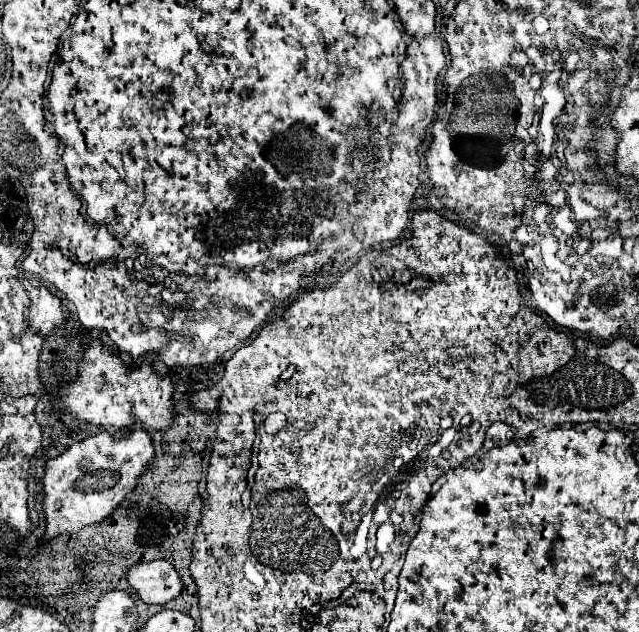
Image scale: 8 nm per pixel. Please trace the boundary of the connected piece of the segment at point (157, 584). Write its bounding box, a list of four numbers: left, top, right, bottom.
[128,560,184,604]

